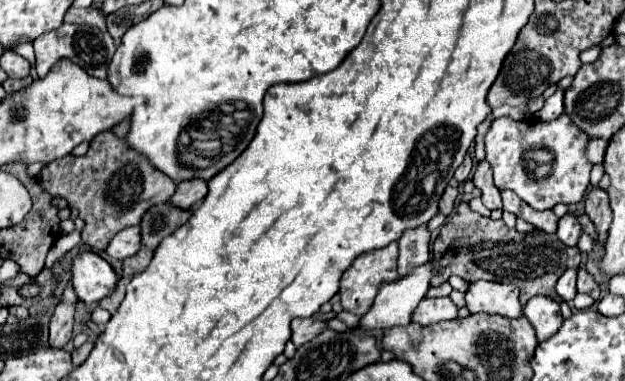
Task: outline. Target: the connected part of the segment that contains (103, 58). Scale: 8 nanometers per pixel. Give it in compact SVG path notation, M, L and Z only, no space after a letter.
M63 23L61 27L37 37L37 41L33 41L33 47L35 47L35 69L37 69L39 77L45 77L49 73L49 69L61 57L67 57L73 63L77 63L79 67L83 67L91 77L97 77L97 79L105 79L107 65L109 65L115 49L117 49L117 45L115 45L115 41L111 39L109 33L101 33L95 27L69 25L69 23Z

